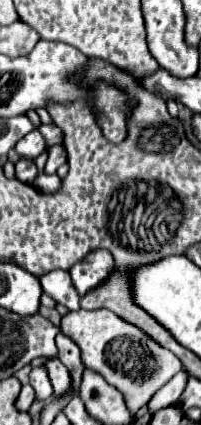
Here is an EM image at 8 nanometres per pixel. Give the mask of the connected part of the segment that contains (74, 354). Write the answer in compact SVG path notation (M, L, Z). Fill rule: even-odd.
M63 331L57 333L55 337L55 343L57 343L57 359L65 363L65 367L69 369L71 373L71 379L73 379L73 393L79 391L79 383L81 383L81 375L83 375L83 363L81 363L81 351L79 347L71 341L71 337L67 337Z

